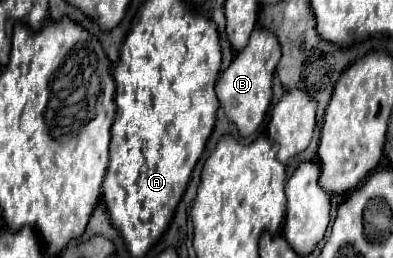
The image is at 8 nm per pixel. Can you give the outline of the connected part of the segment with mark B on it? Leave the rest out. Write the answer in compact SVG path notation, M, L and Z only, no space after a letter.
M255 28L249 38L249 44L235 56L231 66L219 76L215 92L219 96L219 102L223 104L227 118L237 126L241 136L253 134L269 110L273 96L271 90L273 74L279 58L281 58L281 48L277 36L265 28Z

